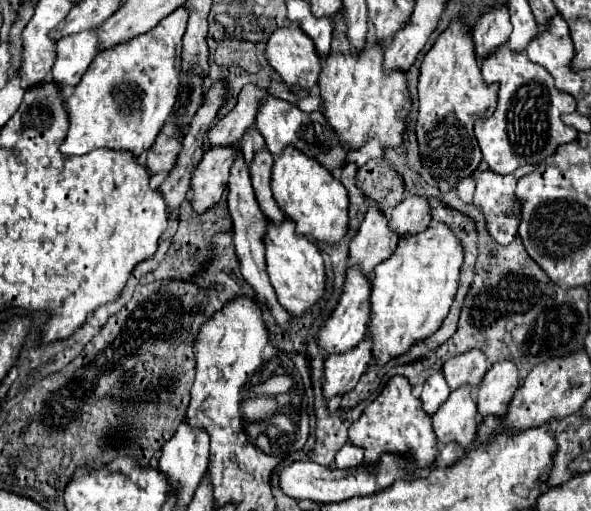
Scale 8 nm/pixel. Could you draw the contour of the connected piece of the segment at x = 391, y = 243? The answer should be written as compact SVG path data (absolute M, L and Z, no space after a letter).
M375 204L369 206L359 232L349 242L347 268L357 266L361 274L371 276L379 262L385 262L397 248L397 236L389 230L387 218L377 210Z

